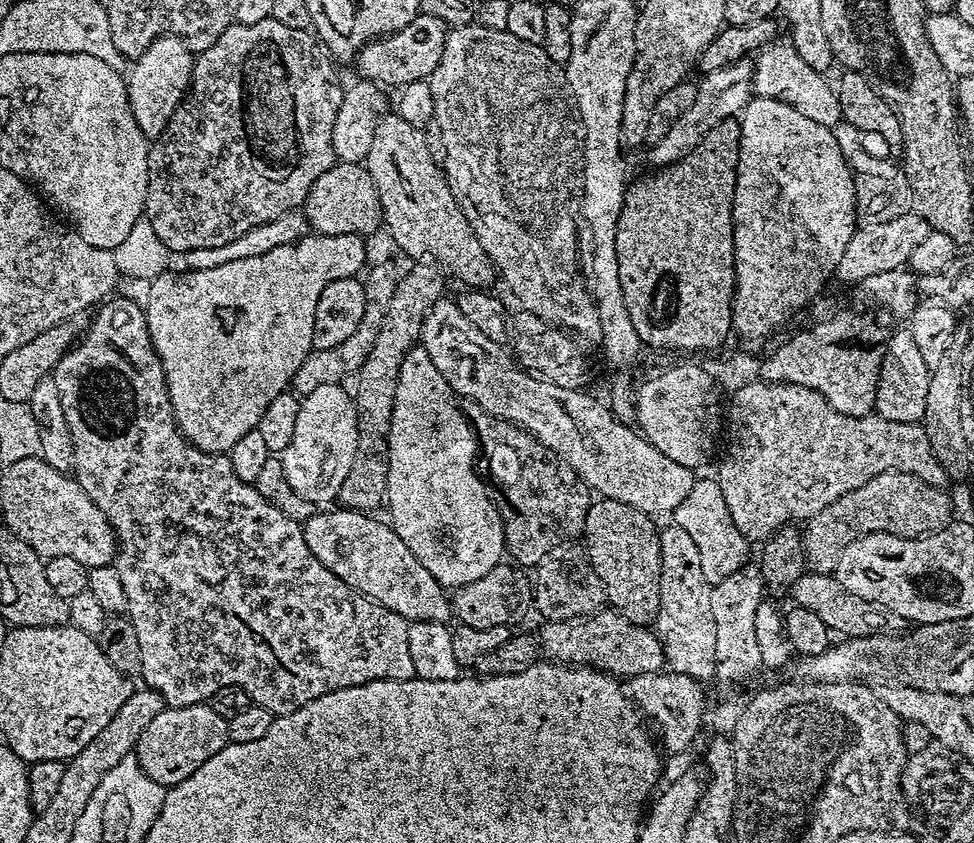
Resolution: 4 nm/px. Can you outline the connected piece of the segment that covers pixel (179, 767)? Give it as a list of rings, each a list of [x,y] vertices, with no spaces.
[[[211,703],[182,706],[181,708],[165,708],[154,718],[150,718],[150,726],[142,730],[134,749],[138,766],[146,774],[146,778],[154,778],[154,782],[170,789],[178,782],[190,778],[206,758],[214,758],[218,750],[229,743],[228,721],[212,708]]]

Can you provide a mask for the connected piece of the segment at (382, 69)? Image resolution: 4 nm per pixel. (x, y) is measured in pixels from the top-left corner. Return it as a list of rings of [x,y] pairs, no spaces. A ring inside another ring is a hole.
[[[417,14],[406,26],[402,26],[396,32],[369,40],[354,57],[357,77],[372,81],[377,86],[384,84],[396,84],[403,86],[423,80],[432,75],[434,66],[440,60],[440,51],[444,48],[446,25],[444,21]]]

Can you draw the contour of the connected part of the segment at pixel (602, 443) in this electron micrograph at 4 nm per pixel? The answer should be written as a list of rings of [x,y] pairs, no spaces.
[[[441,298],[433,300],[423,312],[418,337],[419,347],[426,350],[428,362],[446,378],[457,397],[472,400],[482,410],[486,410],[499,420],[509,420],[527,432],[550,450],[557,452],[571,466],[574,474],[593,493],[606,500],[626,502],[638,510],[649,514],[656,512],[671,513],[683,499],[694,480],[693,469],[666,458],[662,450],[653,446],[635,427],[627,428],[625,421],[612,411],[607,403],[595,400],[590,393],[580,388],[563,388],[554,382],[530,374],[528,369],[521,368],[515,359],[497,341],[486,338],[482,330],[477,330],[458,310],[455,299]]]

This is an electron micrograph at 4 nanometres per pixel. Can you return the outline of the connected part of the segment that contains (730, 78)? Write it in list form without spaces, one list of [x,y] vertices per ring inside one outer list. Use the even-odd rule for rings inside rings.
[[[743,58],[725,68],[705,71],[701,80],[695,81],[690,104],[682,110],[682,114],[678,114],[675,122],[662,135],[655,137],[653,144],[656,145],[648,152],[651,167],[658,170],[666,164],[672,164],[697,143],[709,128],[724,120],[732,120],[750,99],[752,69],[753,65]]]

